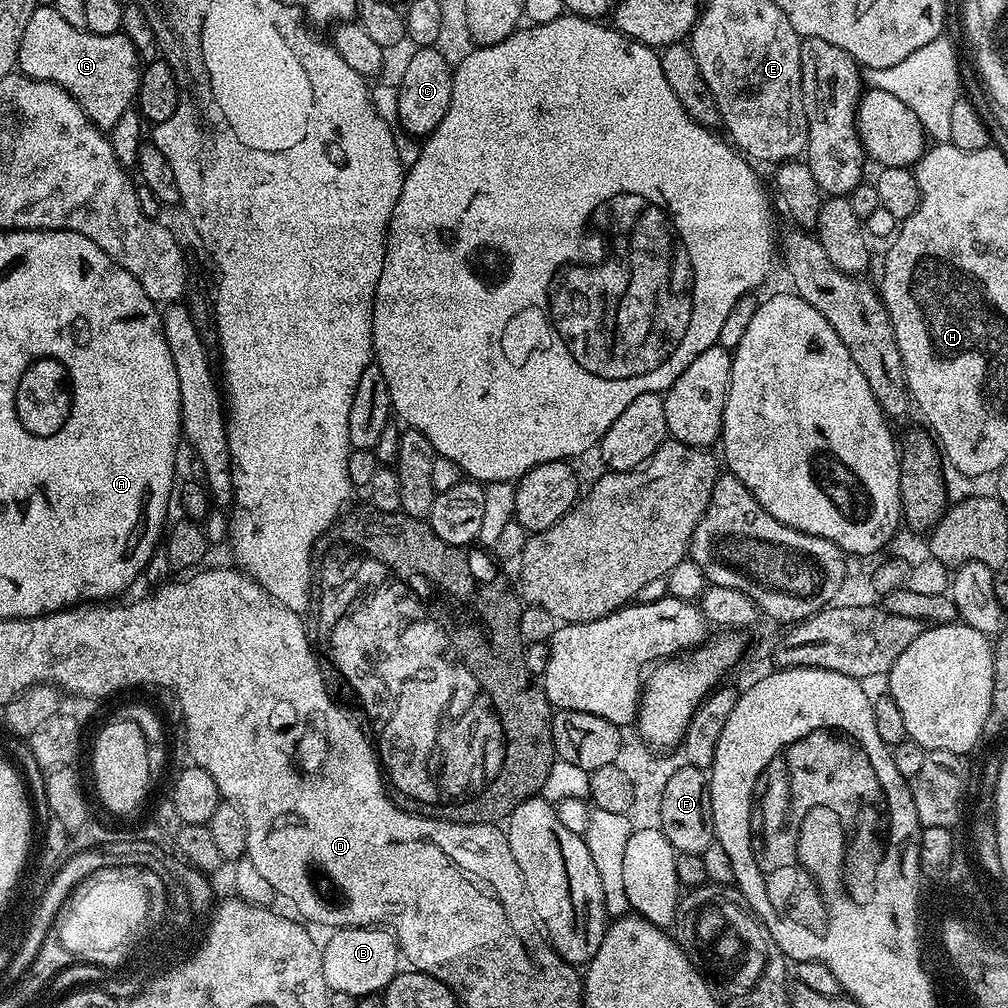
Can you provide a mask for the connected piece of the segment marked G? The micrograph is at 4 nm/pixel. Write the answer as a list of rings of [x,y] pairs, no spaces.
[[[37,6],[34,14],[30,14],[30,22],[26,22],[16,63],[19,71],[30,79],[49,80],[65,88],[97,128],[109,130],[137,99],[142,71],[140,56],[123,31],[94,34],[70,26],[56,8]]]

